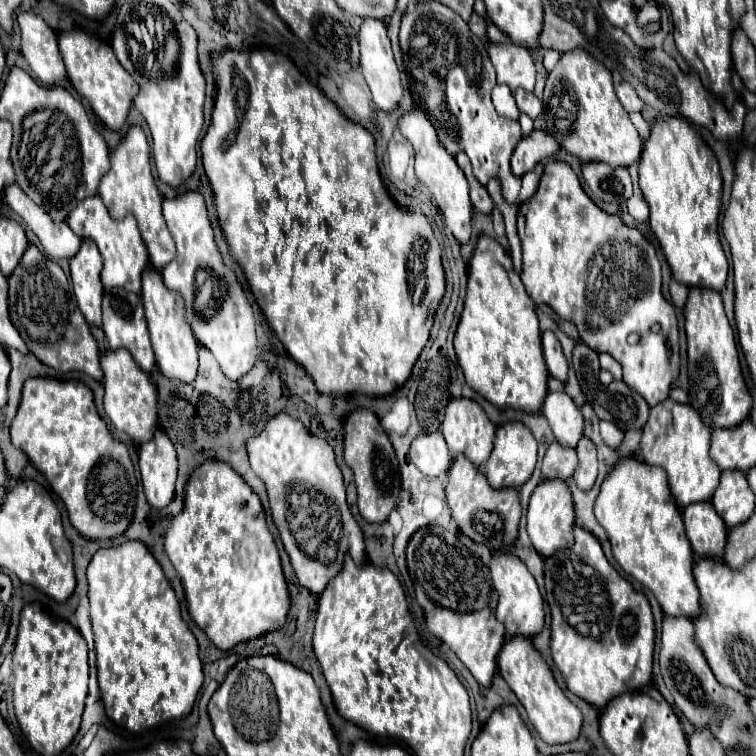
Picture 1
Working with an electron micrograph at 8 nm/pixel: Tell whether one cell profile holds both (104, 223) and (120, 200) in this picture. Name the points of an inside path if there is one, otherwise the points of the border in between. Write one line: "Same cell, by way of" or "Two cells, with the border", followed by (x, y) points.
Two cells, with the border (97, 193), (114, 218), (122, 219), (127, 213), (134, 215), (134, 218), (137, 220), (139, 233), (148, 249), (150, 264)

